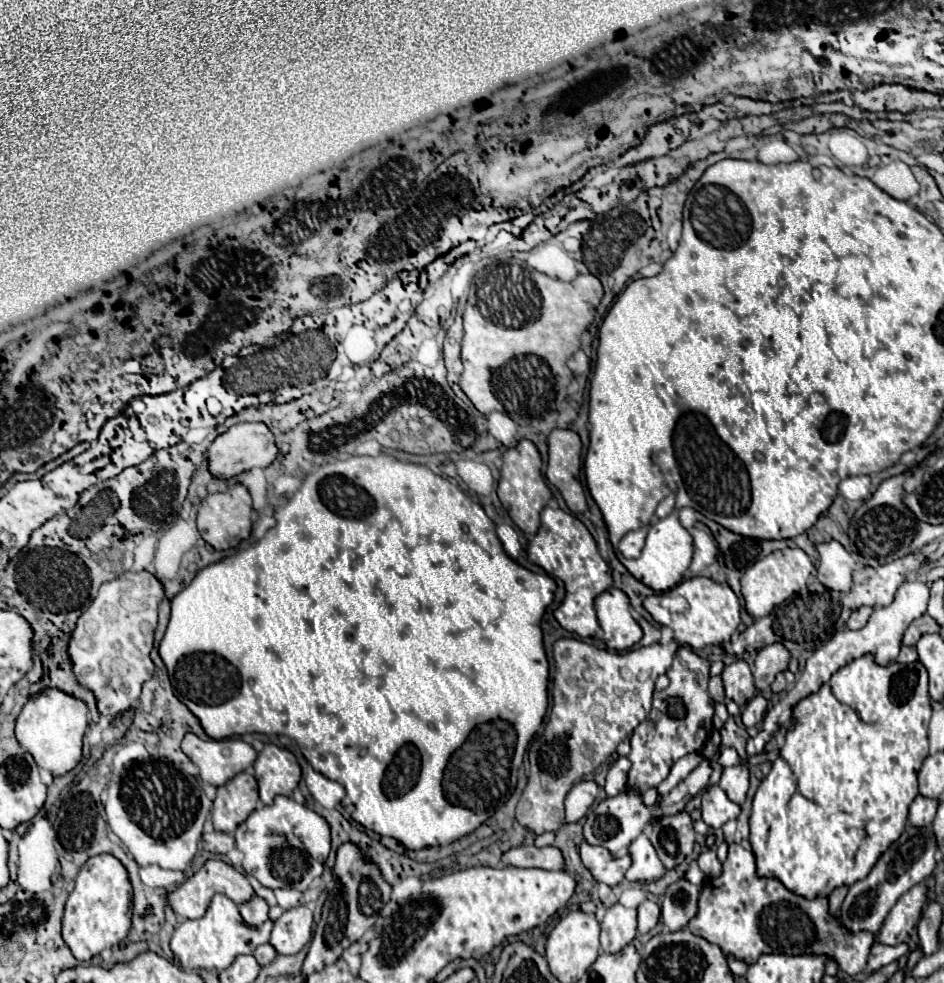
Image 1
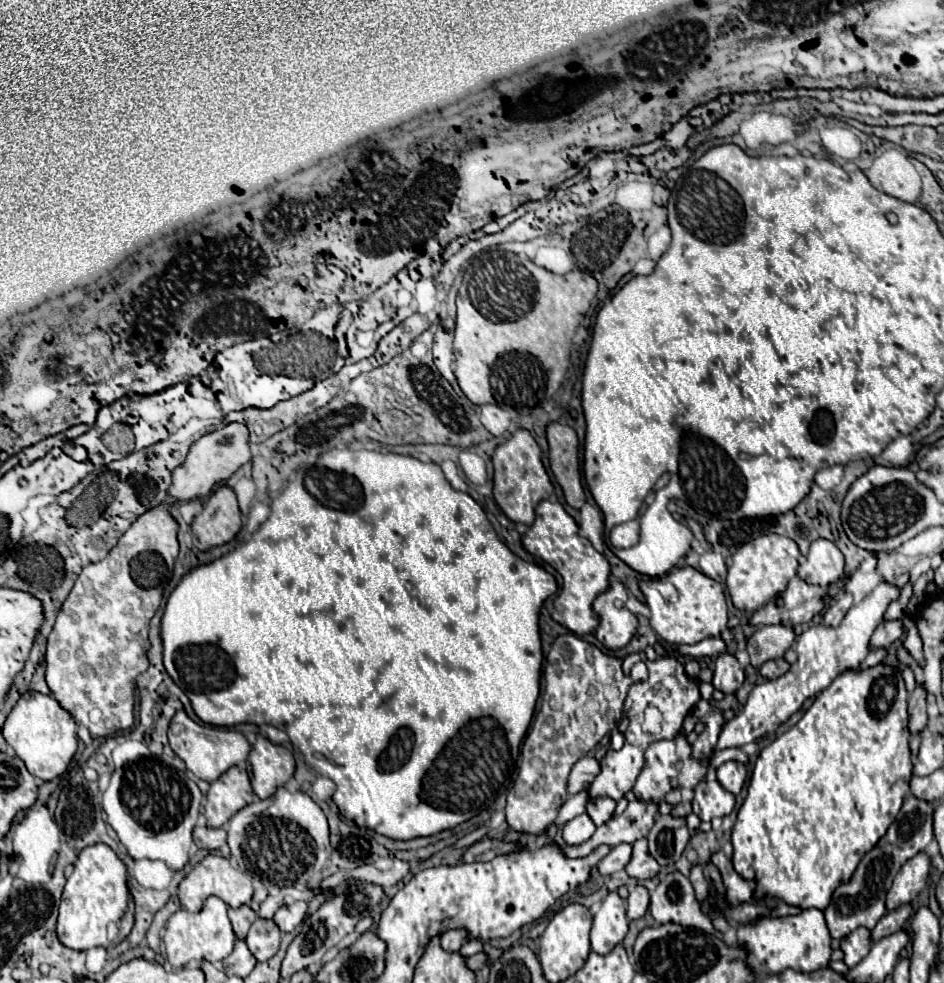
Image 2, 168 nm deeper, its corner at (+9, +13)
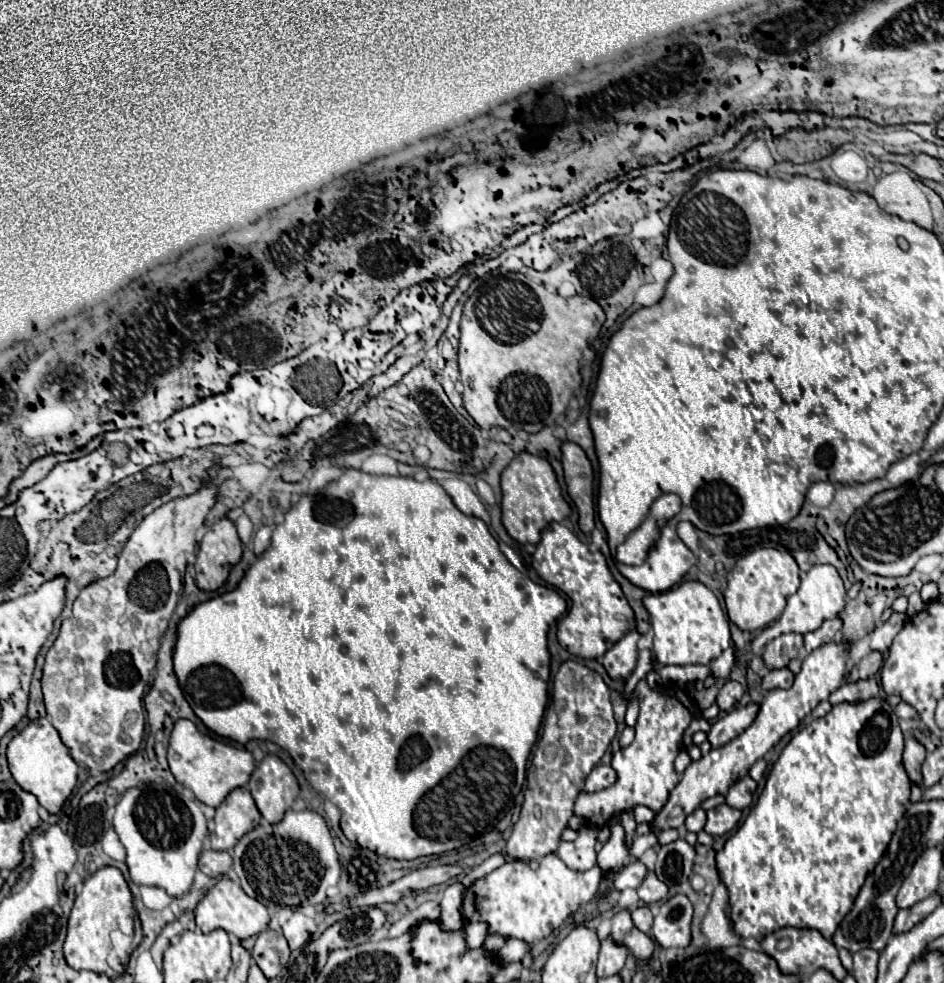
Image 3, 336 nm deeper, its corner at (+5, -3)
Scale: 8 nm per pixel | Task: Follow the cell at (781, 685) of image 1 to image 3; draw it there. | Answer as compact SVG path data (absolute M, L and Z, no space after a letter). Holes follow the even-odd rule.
M781 668L781 670L771 670L763 676L763 690L773 690L773 688L791 688L793 684L793 674L789 668Z

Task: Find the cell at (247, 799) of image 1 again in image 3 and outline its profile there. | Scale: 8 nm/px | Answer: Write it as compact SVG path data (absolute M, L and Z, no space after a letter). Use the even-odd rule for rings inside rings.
M235 788L221 802L213 820L215 828L209 836L211 848L231 850L243 834L247 834L259 824L261 814L255 806L255 800L251 798L251 792L247 792L245 788Z

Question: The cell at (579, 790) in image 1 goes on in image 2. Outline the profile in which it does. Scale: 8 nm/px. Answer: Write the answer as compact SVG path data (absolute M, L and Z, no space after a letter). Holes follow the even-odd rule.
M583 756L571 770L571 776L569 776L569 792L571 794L577 794L581 790L585 790L593 780L595 776L599 774L601 766L599 762L593 758L593 756Z

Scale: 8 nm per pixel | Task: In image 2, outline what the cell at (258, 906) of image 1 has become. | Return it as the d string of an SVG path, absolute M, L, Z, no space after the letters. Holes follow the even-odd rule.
M243 906L243 908L237 908L237 910L229 910L229 920L231 920L231 926L233 926L233 932L237 936L237 940L243 940L249 926L253 924L255 920L255 912L249 908L249 906Z

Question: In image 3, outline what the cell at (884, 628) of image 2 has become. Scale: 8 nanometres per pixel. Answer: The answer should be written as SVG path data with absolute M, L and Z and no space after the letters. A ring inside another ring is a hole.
M873 650L853 666L853 670L849 672L849 682L855 682L859 678L871 678L881 670L881 666L883 666L883 652Z

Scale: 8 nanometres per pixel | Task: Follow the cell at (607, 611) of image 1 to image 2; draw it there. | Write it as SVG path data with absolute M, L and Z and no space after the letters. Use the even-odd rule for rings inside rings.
M611 582L611 588L599 594L593 604L601 618L595 636L607 650L621 650L637 632L637 616L625 608L615 608L617 598L625 600L627 588L621 582Z

